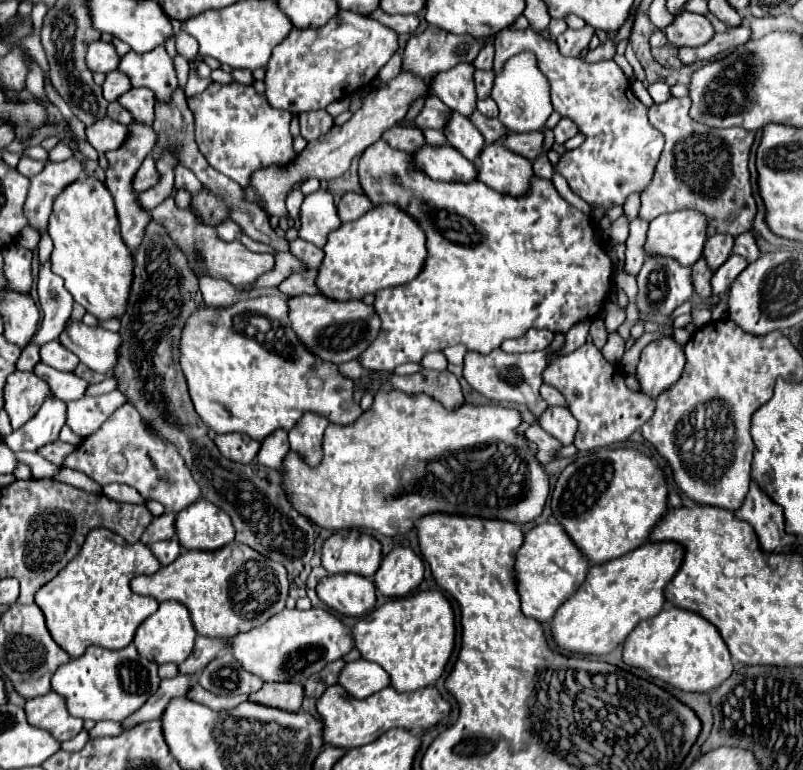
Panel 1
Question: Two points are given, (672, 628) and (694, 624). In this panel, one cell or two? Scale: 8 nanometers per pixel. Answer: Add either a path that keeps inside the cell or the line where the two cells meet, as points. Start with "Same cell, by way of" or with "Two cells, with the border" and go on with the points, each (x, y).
Same cell, by way of (686, 624)

